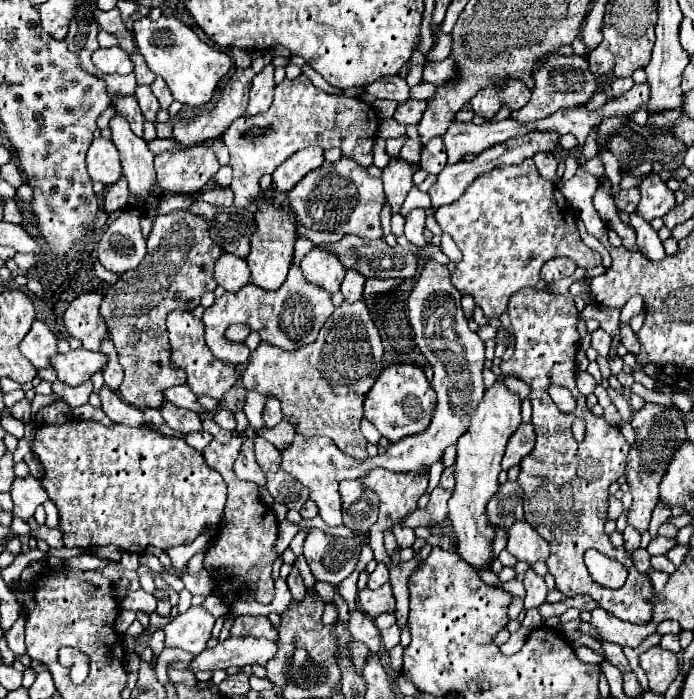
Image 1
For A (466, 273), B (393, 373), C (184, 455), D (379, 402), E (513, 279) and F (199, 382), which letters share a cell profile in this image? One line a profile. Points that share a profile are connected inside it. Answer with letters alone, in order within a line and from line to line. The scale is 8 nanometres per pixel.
A E
B D
C
F

